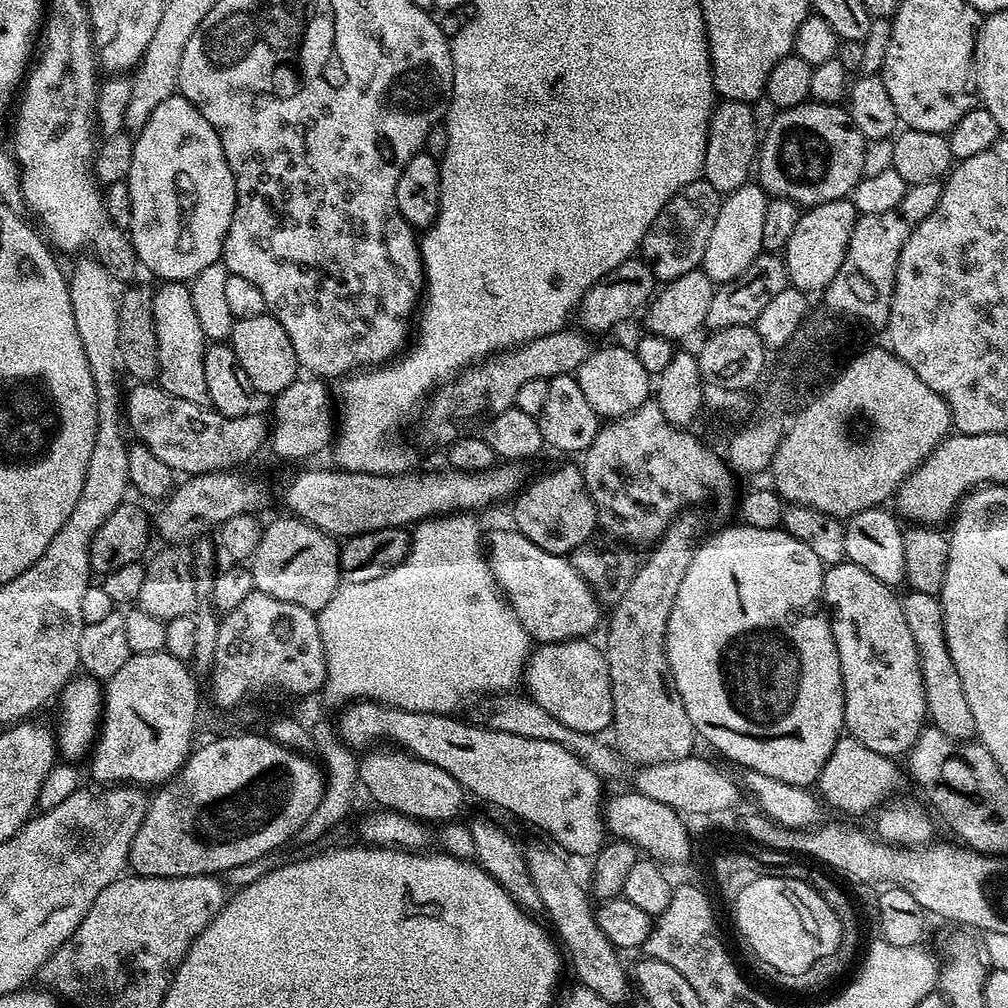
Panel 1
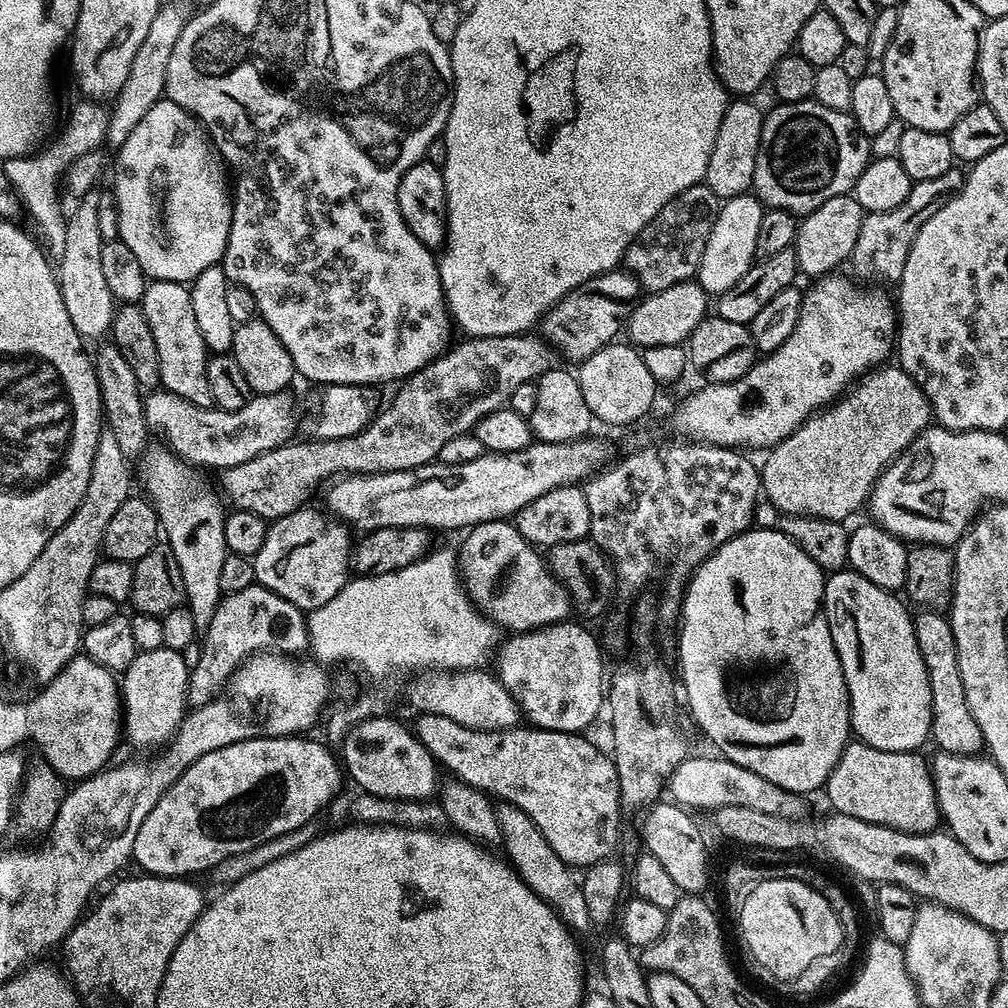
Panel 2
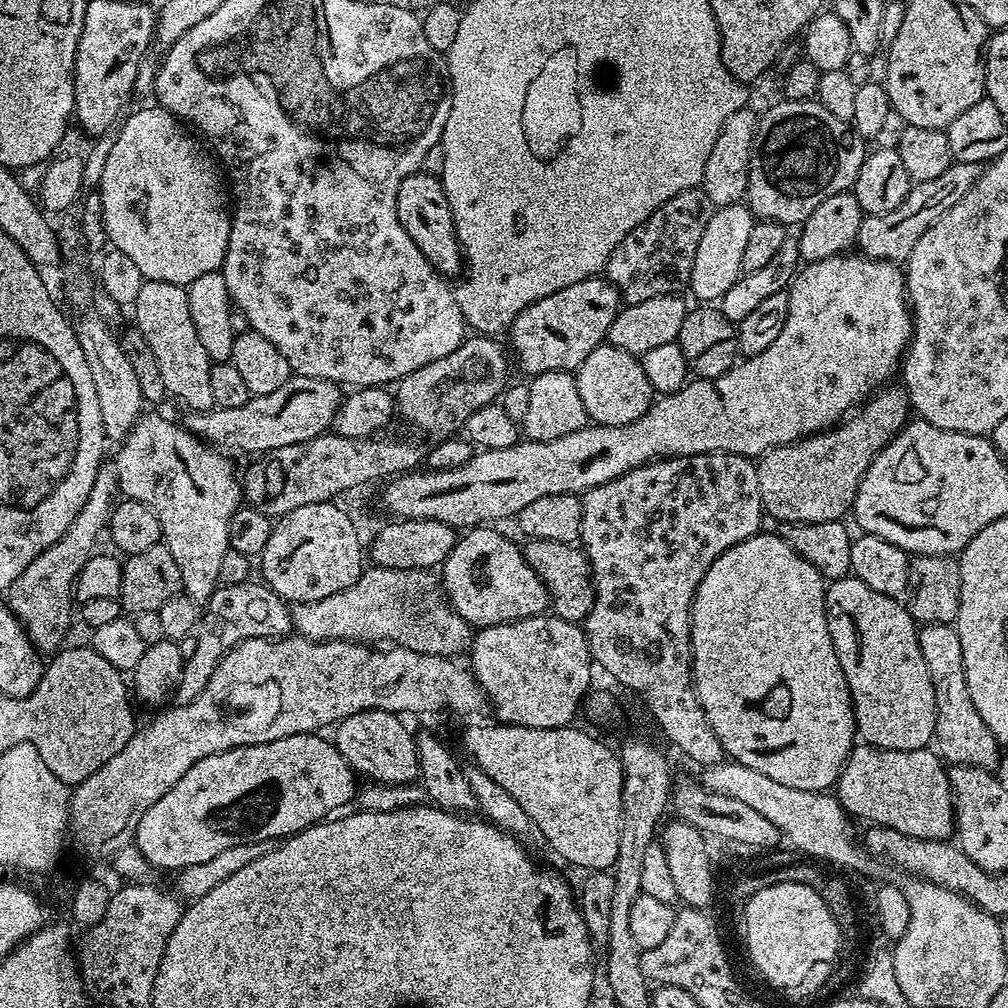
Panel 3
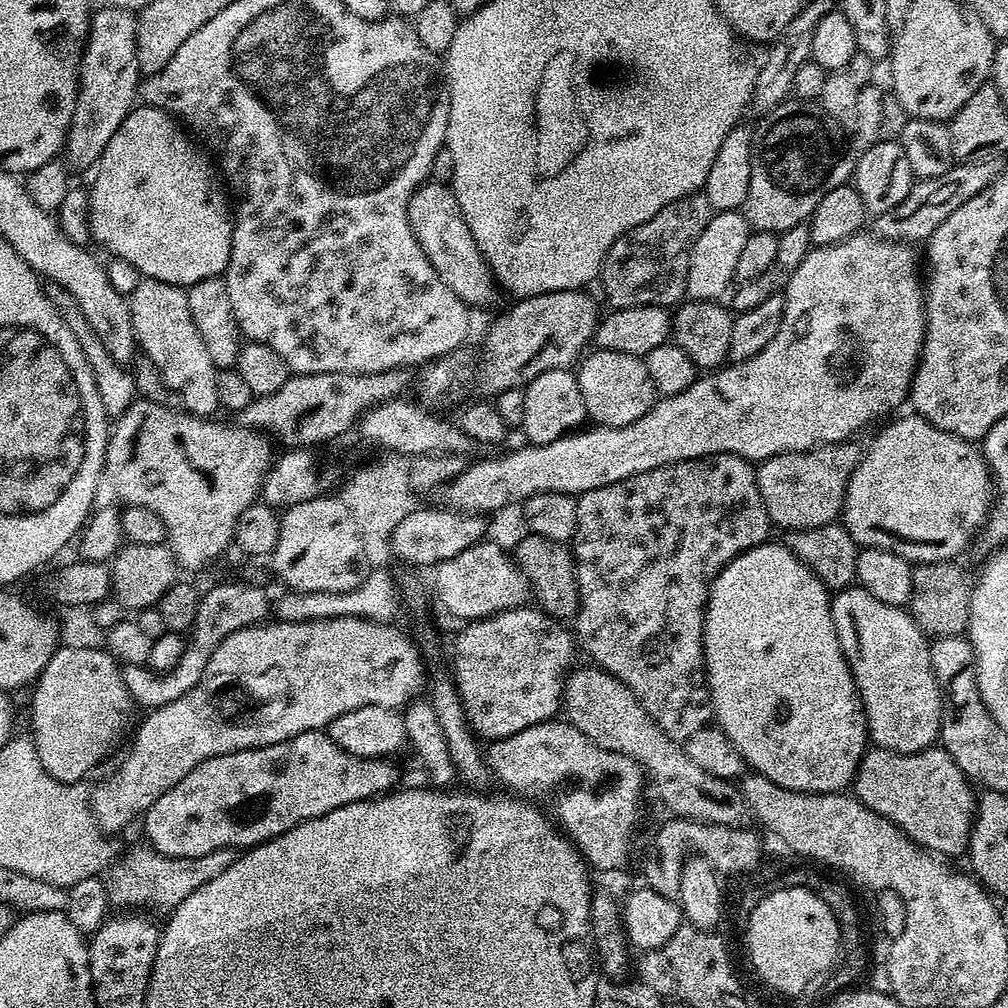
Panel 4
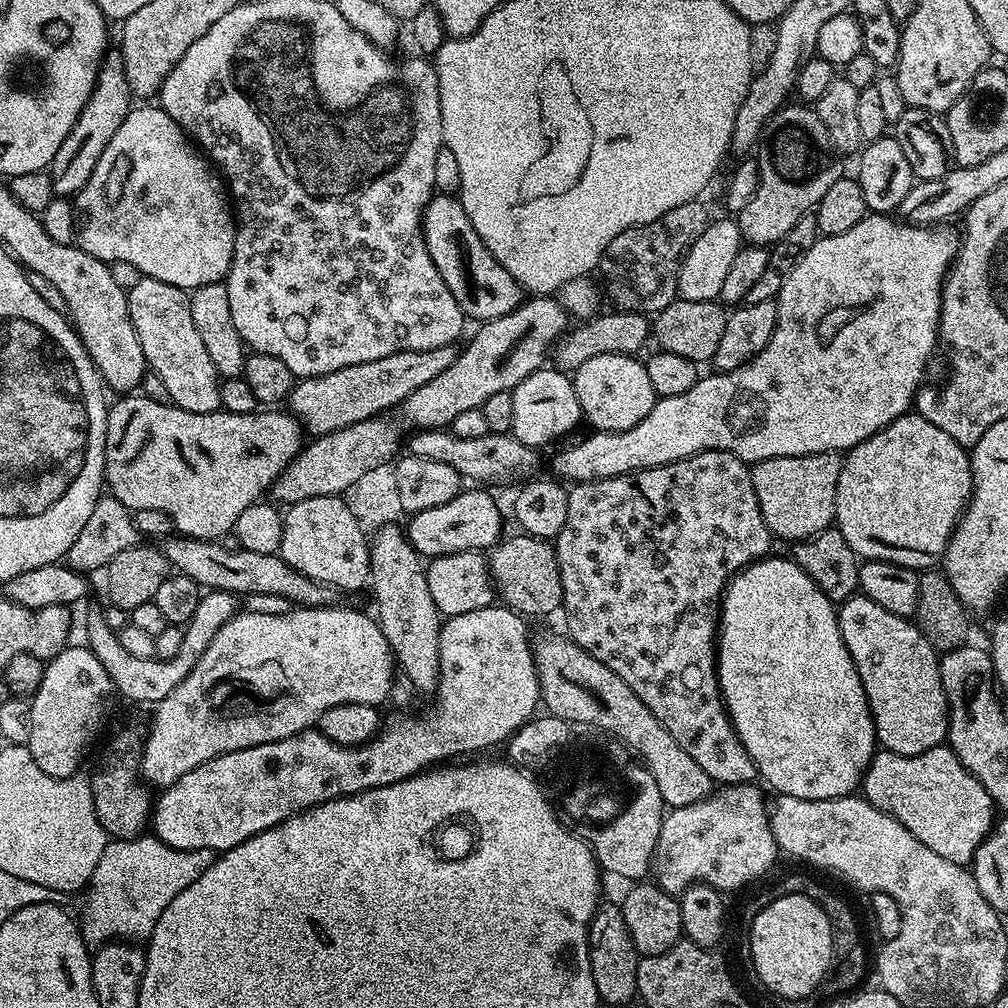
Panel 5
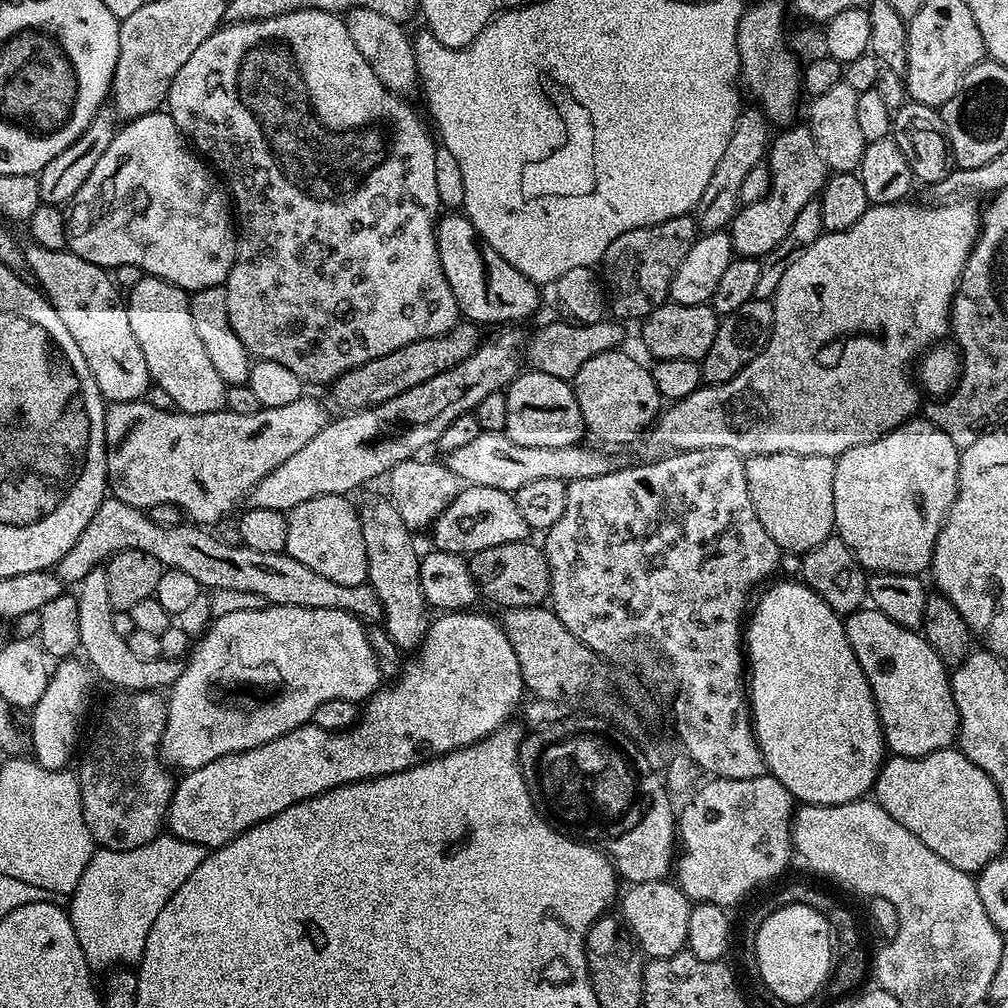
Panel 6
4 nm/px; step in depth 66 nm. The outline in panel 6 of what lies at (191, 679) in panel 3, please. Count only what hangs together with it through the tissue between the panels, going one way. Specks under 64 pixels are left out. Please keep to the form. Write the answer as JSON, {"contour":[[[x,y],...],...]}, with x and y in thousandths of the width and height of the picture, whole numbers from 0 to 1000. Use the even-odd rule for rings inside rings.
{"contour":[[[102,563],[89,565],[81,577],[74,580],[73,590],[77,597],[77,633],[78,646],[88,663],[96,672],[99,671],[115,685],[124,687],[159,687],[170,684],[171,679],[185,662],[182,654],[145,657],[141,653],[133,653],[126,634],[117,625],[113,625],[112,606],[109,601],[109,577],[107,568]]]}

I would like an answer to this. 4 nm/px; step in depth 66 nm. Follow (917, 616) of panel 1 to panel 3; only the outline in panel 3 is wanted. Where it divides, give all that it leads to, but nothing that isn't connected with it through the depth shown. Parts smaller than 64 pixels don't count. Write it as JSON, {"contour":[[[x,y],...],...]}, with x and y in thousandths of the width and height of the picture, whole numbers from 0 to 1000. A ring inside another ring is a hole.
{"contour":[[[918,619],[911,626],[911,641],[915,641],[915,653],[919,656],[919,665],[923,665],[923,677],[927,677],[927,692],[929,693],[929,728],[927,742],[934,754],[944,760],[954,762],[979,762],[988,764],[992,758],[994,743],[992,737],[982,728],[982,720],[974,716],[974,708],[966,704],[966,696],[962,696],[962,685],[958,681],[956,654],[954,653],[954,637],[950,633],[947,622],[943,619]]]}

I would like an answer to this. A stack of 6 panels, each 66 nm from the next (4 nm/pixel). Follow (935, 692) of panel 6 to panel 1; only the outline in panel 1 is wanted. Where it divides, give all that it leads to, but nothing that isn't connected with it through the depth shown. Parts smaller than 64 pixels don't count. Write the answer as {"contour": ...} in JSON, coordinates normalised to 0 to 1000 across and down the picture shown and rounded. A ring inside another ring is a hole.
{"contour":[[[840,558],[826,560],[817,568],[817,598],[825,616],[825,632],[831,645],[831,657],[833,658],[835,677],[837,678],[837,720],[840,729],[846,730],[851,736],[855,736],[855,740],[859,740],[859,744],[867,744],[867,748],[893,752],[905,745],[907,736],[913,731],[913,727],[917,725],[921,701],[919,700],[919,688],[915,681],[911,645],[907,641],[907,632],[903,630],[903,621],[899,621],[897,600],[894,592],[892,590],[889,592],[885,587],[888,586],[882,580],[871,577],[871,573],[867,573],[867,569],[862,569],[860,565],[855,565],[855,562],[850,560]]]}

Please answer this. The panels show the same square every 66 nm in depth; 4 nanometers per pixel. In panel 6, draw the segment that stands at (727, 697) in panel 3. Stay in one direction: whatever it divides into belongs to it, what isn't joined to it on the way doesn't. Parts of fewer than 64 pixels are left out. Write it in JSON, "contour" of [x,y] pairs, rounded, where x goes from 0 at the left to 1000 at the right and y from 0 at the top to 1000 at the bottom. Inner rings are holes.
{"contour":[[[793,574],[773,575],[763,578],[749,592],[749,595],[751,594],[750,599],[748,595],[737,626],[740,638],[740,675],[744,680],[744,697],[746,700],[746,723],[750,725],[750,735],[758,753],[758,761],[769,774],[776,776],[776,780],[780,780],[783,788],[795,799],[842,798],[848,794],[858,793],[866,785],[869,770],[873,767],[873,762],[877,759],[879,753],[877,725],[871,712],[865,682],[863,677],[859,677],[859,669],[855,669],[855,661],[851,661],[851,653],[847,649],[847,645],[843,645],[843,637],[839,633],[834,608],[828,607],[808,584],[803,583]]]}

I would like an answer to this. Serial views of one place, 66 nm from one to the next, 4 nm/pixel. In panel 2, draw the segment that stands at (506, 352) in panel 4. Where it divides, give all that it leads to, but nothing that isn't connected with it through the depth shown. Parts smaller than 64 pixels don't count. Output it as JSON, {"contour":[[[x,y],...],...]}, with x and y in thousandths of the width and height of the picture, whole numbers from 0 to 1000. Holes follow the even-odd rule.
{"contour":[[[622,268],[598,270],[595,274],[585,276],[581,281],[574,282],[569,289],[558,295],[550,305],[540,313],[534,322],[534,329],[557,354],[568,359],[585,355],[602,341],[608,340],[611,333],[616,332],[622,322],[627,307],[636,297],[637,287],[631,275]]]}

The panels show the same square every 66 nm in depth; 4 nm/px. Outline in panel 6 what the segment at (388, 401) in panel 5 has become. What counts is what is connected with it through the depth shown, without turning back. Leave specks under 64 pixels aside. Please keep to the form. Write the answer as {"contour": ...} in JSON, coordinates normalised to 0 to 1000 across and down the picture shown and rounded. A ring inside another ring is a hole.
{"contour":[[[454,319],[442,331],[407,339],[407,343],[379,351],[379,355],[371,355],[330,377],[327,382],[329,397],[337,407],[346,410],[355,409],[358,405],[369,405],[387,395],[395,395],[395,391],[403,391],[403,387],[419,383],[419,379],[431,375],[431,371],[452,365],[454,359],[466,355],[466,351],[470,351],[470,347],[478,340],[476,329],[477,326],[467,319]]]}

